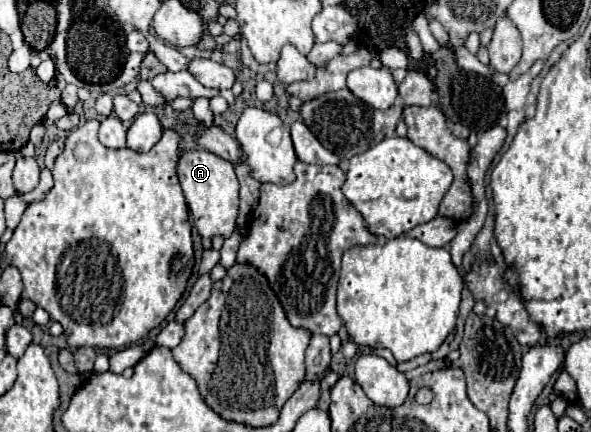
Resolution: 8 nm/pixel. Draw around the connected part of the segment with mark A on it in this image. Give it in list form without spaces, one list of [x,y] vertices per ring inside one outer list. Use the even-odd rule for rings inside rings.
[[[186,150],[178,158],[176,174],[184,190],[190,214],[194,218],[194,226],[198,228],[200,236],[228,238],[236,228],[236,214],[238,214],[238,180],[232,162],[208,150]]]

